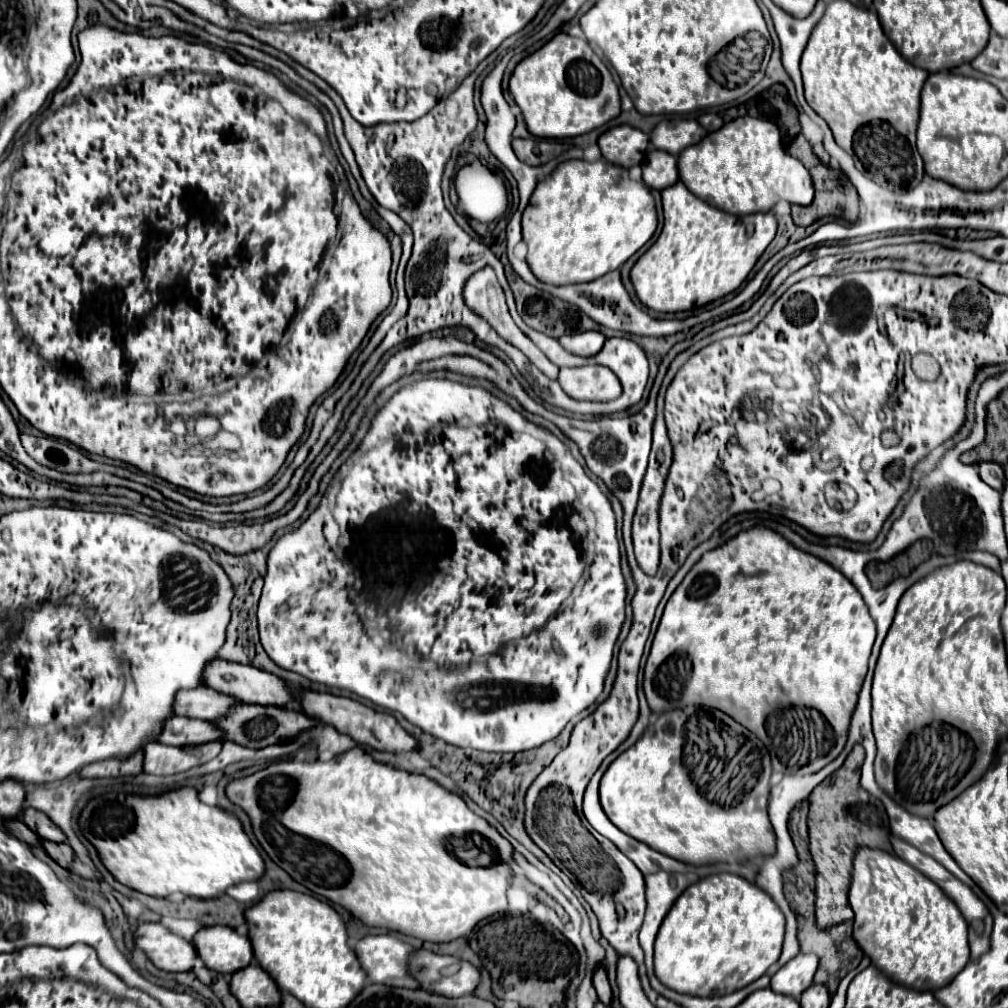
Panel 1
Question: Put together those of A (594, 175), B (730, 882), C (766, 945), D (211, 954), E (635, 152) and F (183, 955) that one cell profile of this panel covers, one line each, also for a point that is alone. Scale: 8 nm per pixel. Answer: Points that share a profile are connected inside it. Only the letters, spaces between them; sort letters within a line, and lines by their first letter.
A
B C
D
E
F

